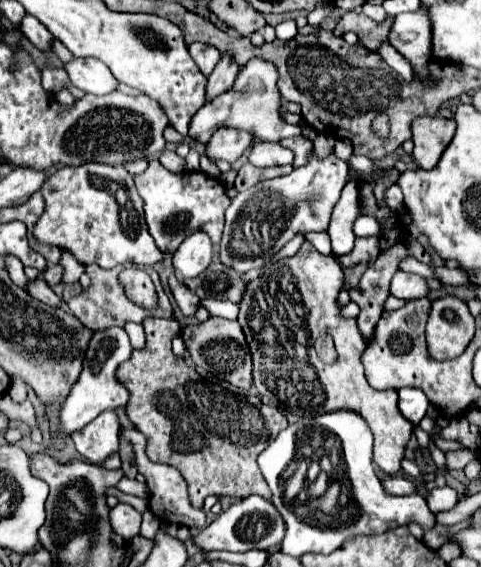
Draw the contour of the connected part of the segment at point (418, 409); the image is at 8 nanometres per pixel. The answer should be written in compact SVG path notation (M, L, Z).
M404 387L402 391L398 391L398 395L400 395L398 407L400 407L402 415L412 425L418 425L420 419L426 415L426 409L428 409L430 401L426 399L426 395L420 389L414 389L414 387Z

